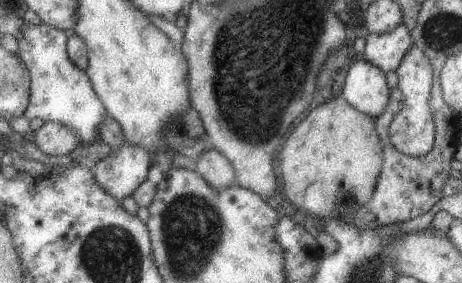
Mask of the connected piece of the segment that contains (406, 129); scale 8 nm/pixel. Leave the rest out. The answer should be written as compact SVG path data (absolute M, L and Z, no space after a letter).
M411 45L405 56L401 59L397 70L397 87L401 96L403 96L403 106L401 110L394 115L388 126L389 140L393 148L406 158L416 158L425 156L431 148L434 141L434 122L431 109L429 108L430 92L432 85L432 68L427 60L427 56L417 48Z

